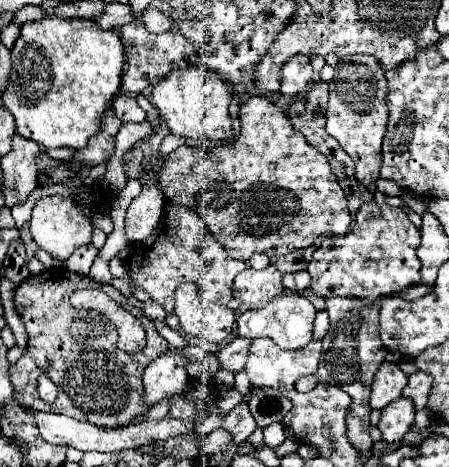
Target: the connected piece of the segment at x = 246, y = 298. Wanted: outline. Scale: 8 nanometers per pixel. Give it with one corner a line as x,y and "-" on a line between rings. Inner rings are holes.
270,264
264,270
246,268
236,276
234,288
232,288
234,298
252,306
260,306
282,292
284,292
282,274
274,268
274,264

